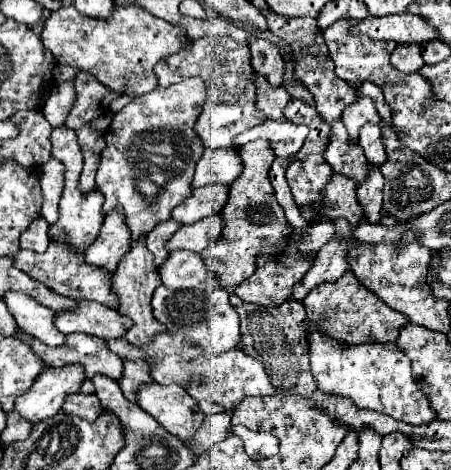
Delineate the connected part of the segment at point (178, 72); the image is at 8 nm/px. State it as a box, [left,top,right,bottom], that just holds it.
[154,37,266,149]

